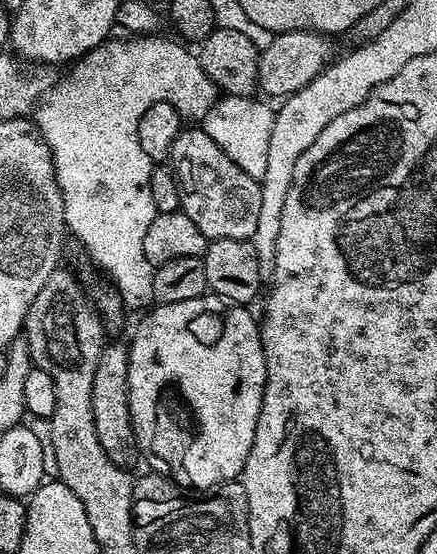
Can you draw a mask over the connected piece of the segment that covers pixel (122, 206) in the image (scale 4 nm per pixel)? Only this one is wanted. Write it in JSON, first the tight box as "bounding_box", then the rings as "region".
{"bounding_box":[35,36,219,311],"region":[[[162,36],[121,37],[125,38],[114,37],[112,40],[102,42],[90,54],[80,59],[72,67],[74,70],[62,82],[61,79],[54,81],[52,88],[49,89],[49,93],[35,107],[35,125],[40,130],[46,144],[49,145],[50,152],[53,153],[57,183],[65,201],[65,224],[68,233],[70,235],[75,234],[78,240],[85,245],[86,252],[105,269],[104,277],[112,282],[119,292],[119,296],[125,302],[126,307],[133,309],[134,306],[135,309],[144,311],[153,302],[153,272],[155,268],[147,260],[147,256],[143,256],[143,236],[147,232],[147,227],[150,226],[151,220],[158,212],[151,200],[151,172],[155,163],[153,159],[147,156],[147,152],[143,152],[143,144],[139,144],[139,120],[143,120],[143,112],[147,112],[147,108],[151,108],[151,104],[156,102],[171,102],[180,104],[182,107],[213,106],[217,102],[219,91],[217,85],[207,76],[207,72],[203,72],[200,57],[194,51],[192,54],[189,51],[192,49],[188,45],[182,44],[180,41],[177,41],[178,43],[172,42],[169,38],[161,38]]]}

